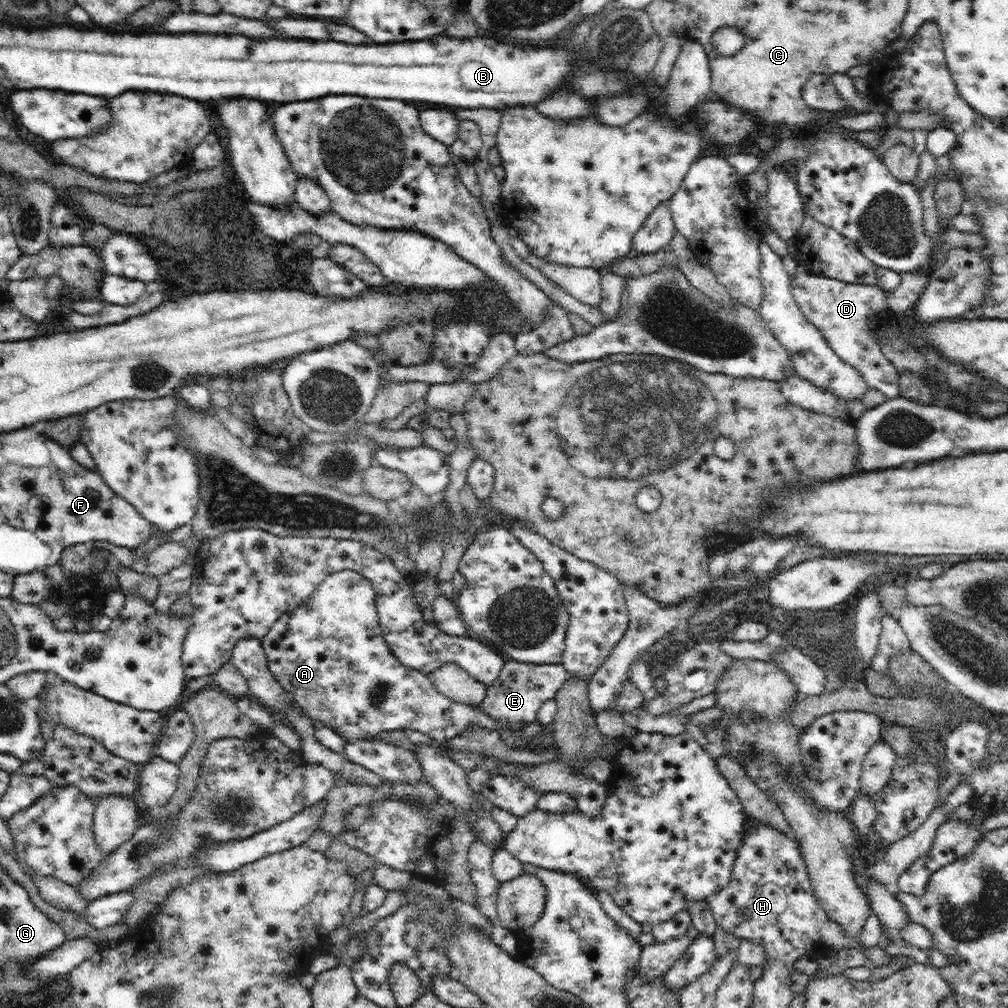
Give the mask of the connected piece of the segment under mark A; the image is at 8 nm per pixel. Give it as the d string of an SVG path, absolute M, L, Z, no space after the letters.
M344 569L325 578L306 602L282 614L272 624L261 640L268 669L283 690L293 695L299 708L304 709L310 719L318 719L322 725L332 727L347 743L376 737L379 731L403 728L428 734L438 743L450 741L468 726L498 731L500 725L480 707L462 705L444 697L422 671L404 666L392 654L381 633L376 607L375 590L368 578L355 570Z

